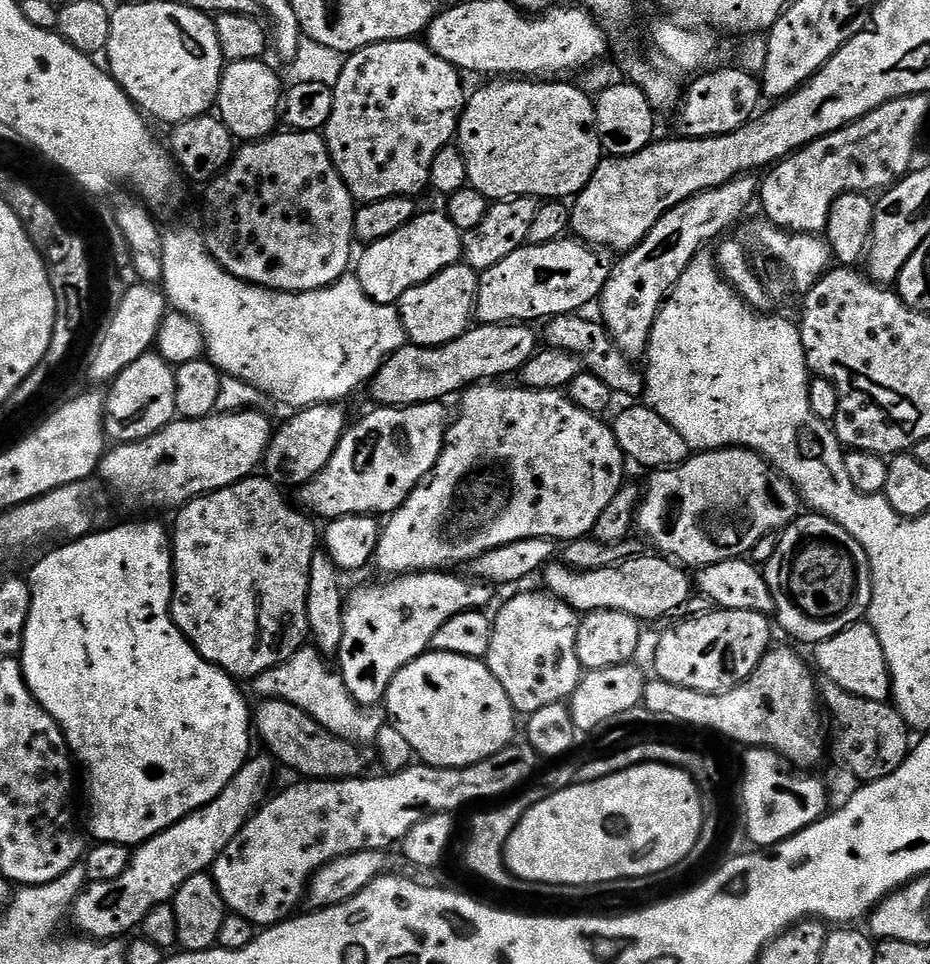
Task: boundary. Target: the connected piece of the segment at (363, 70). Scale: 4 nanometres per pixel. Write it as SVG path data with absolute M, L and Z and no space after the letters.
M416 38L378 42L359 48L347 57L342 76L332 89L334 110L330 110L330 122L326 122L322 135L353 201L367 202L395 196L416 198L423 188L429 187L428 171L430 162L434 162L434 154L453 143L460 127L460 116L466 103L466 91L460 79L460 69L450 66L446 58L438 58L427 43Z

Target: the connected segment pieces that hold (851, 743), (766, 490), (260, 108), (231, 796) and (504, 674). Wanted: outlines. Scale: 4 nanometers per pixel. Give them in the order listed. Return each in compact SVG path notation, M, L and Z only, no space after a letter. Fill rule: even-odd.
M825 683L822 704L830 717L831 751L832 748L836 751L837 758L857 776L857 781L881 780L902 766L910 751L910 729L891 703L867 700L842 690L837 684Z
M731 447L713 452L696 452L678 467L662 468L649 476L652 477L648 480L648 488L646 484L643 489L636 524L644 531L643 539L648 539L656 547L653 549L657 553L675 558L692 570L705 568L714 562L747 557L758 538L779 533L802 512L800 493L751 448Z
M261 59L225 63L224 72L220 75L220 89L216 95L215 107L220 121L232 131L237 141L265 140L277 131L282 120L280 76L279 71L270 69Z
M253 755L248 759L218 798L139 845L132 853L130 866L126 866L118 878L110 878L110 882L89 883L70 909L70 920L80 931L77 933L94 940L123 937L123 932L139 929L146 914L154 910L156 904L169 903L186 878L208 872L244 823L269 799L274 760L271 755L263 755Z
M547 591L520 592L512 596L492 620L488 668L502 682L506 698L517 713L527 714L567 701L580 684L582 669L578 658L578 625L582 619L564 600Z

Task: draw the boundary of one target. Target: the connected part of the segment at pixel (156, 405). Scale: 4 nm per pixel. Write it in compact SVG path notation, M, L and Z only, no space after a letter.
M153 350L138 358L138 362L130 362L130 366L111 381L104 402L104 434L109 441L129 444L153 436L177 416L176 368L167 364L159 351Z

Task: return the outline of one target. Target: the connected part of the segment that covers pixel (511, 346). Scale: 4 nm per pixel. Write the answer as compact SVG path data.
M524 322L514 324L482 324L469 327L458 338L440 348L421 348L409 343L393 352L370 381L375 403L390 408L408 404L430 404L443 401L451 392L463 393L474 384L496 382L519 373L520 367L538 351L538 336Z

